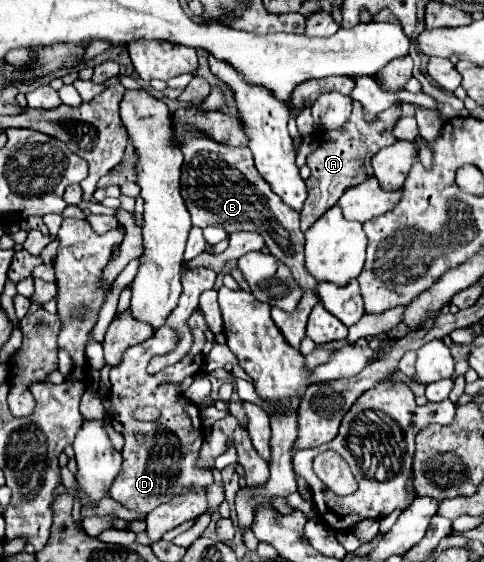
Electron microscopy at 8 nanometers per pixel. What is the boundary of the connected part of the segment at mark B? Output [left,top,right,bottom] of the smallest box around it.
[181,128,319,348]

